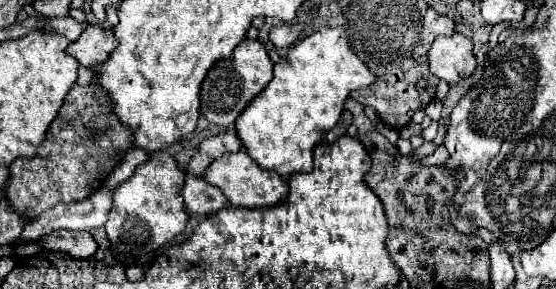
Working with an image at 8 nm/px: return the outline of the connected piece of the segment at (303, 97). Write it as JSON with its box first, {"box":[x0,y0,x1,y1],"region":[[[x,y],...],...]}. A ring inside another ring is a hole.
{"box":[236,27,376,177],"region":[[[320,27],[310,37],[300,41],[296,47],[288,51],[288,55],[282,59],[282,63],[274,65],[274,79],[266,85],[264,93],[248,105],[248,109],[240,115],[240,121],[236,121],[238,137],[242,139],[248,155],[262,167],[276,171],[282,177],[288,177],[292,173],[312,171],[312,151],[322,139],[324,133],[328,133],[340,119],[344,111],[344,103],[348,101],[350,93],[354,89],[366,89],[376,81],[376,73],[368,69],[368,65],[358,59],[358,55],[352,51],[352,43],[348,41],[344,27]]]}

